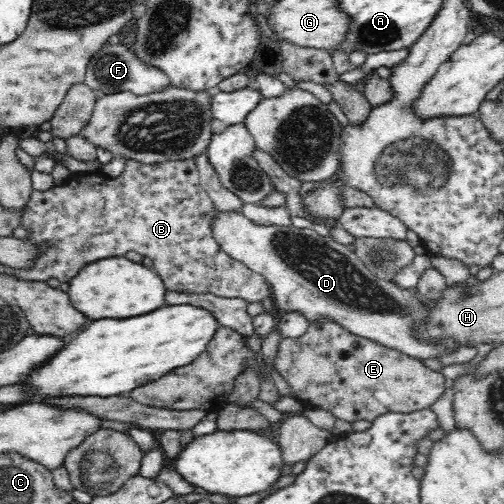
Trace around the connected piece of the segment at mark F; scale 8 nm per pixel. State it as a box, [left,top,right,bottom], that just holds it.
[84,43,170,96]

